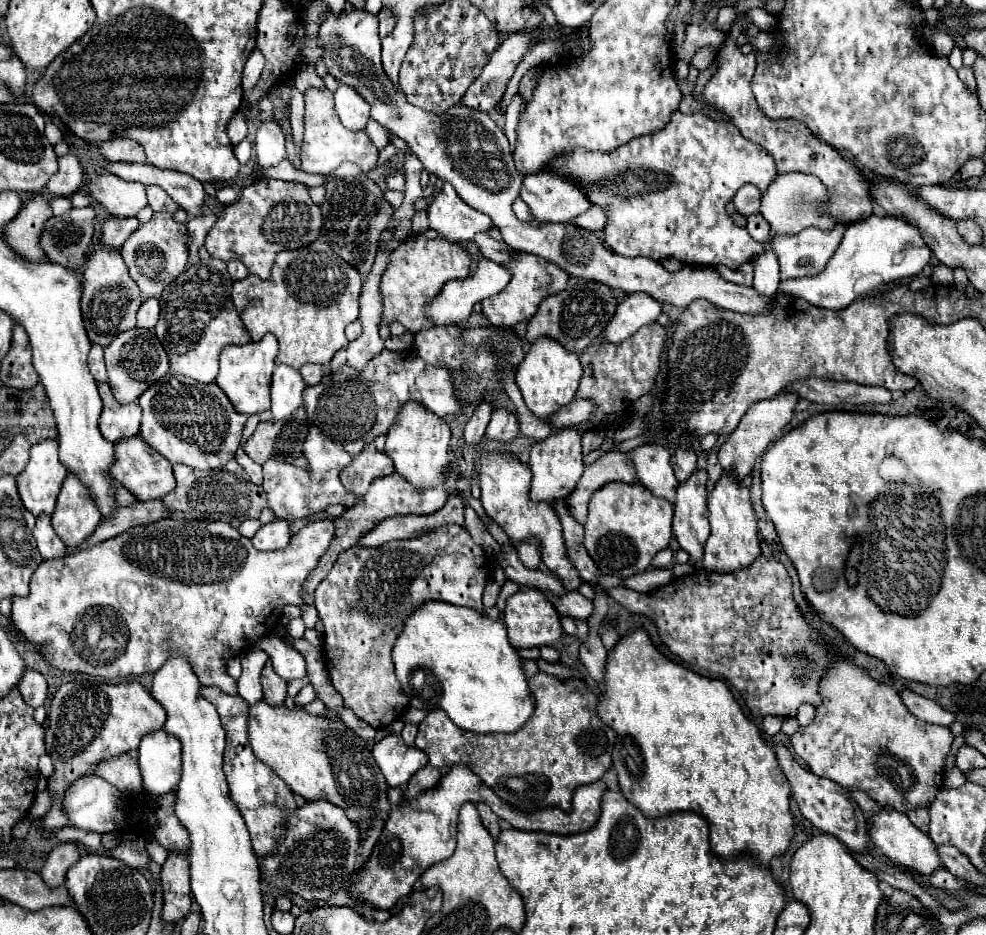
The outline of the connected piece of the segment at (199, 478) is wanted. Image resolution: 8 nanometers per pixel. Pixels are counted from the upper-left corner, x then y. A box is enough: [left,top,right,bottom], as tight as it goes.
[163,460,267,522]

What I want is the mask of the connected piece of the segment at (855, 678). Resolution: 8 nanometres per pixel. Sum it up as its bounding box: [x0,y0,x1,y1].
[791,658,953,812]

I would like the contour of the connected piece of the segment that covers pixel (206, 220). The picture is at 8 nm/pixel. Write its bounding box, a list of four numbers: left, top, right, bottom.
[187,214,215,268]

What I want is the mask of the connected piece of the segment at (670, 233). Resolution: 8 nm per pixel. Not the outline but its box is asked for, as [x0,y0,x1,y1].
[547,112,777,268]

